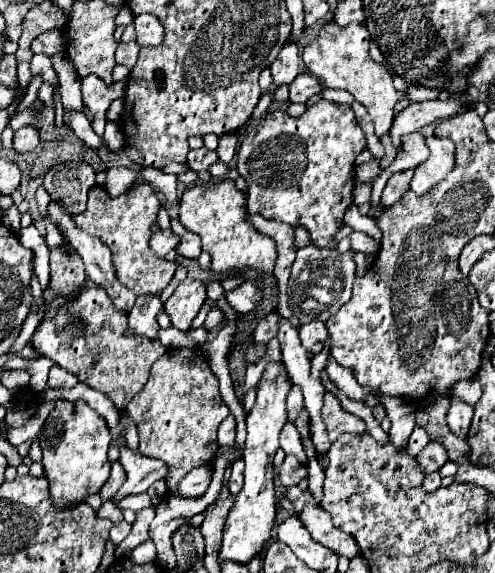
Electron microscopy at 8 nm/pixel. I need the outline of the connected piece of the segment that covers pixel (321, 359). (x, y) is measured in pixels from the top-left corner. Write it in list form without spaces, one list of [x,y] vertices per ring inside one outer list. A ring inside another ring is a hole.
[[[328,335],[322,351],[311,359],[311,377],[319,378],[321,372],[325,369],[326,361],[330,355],[331,339]]]

